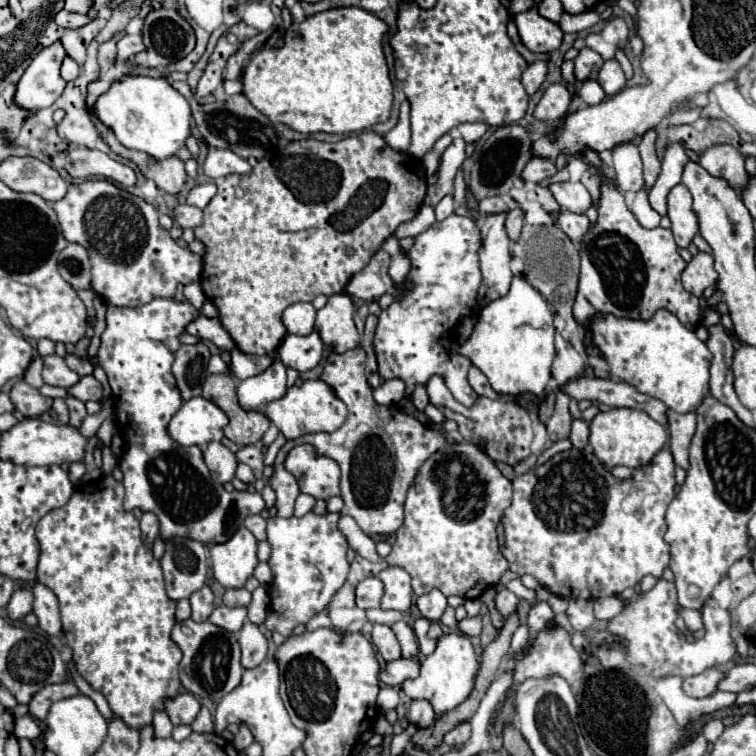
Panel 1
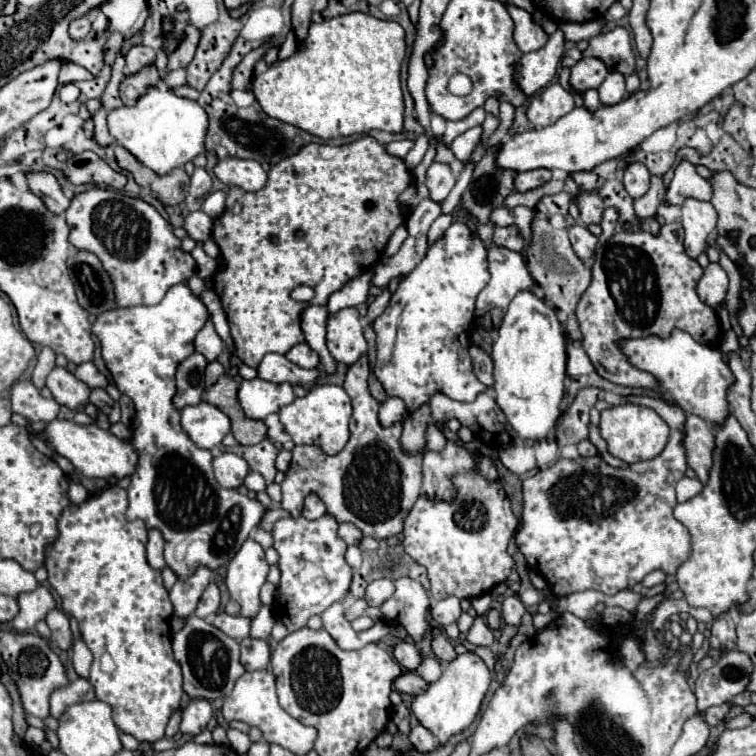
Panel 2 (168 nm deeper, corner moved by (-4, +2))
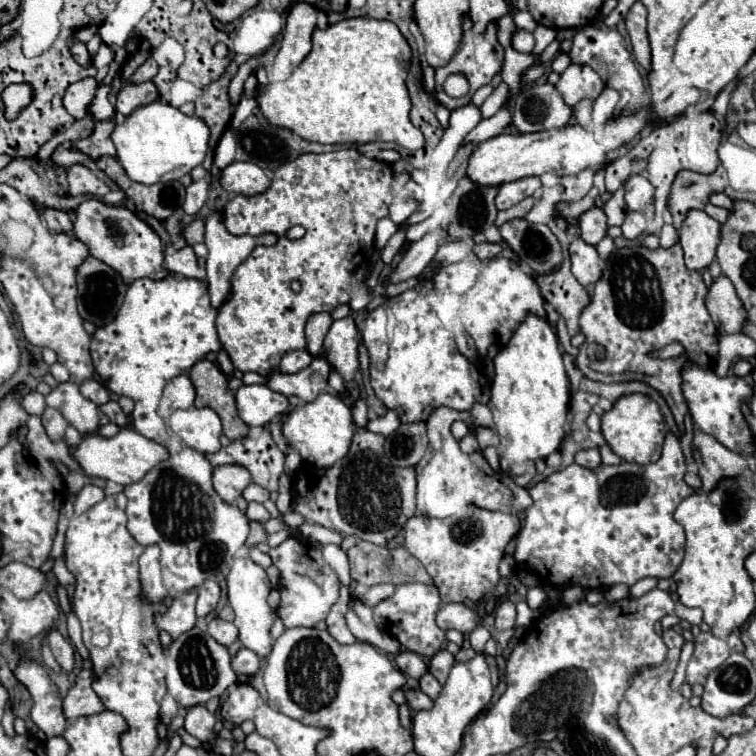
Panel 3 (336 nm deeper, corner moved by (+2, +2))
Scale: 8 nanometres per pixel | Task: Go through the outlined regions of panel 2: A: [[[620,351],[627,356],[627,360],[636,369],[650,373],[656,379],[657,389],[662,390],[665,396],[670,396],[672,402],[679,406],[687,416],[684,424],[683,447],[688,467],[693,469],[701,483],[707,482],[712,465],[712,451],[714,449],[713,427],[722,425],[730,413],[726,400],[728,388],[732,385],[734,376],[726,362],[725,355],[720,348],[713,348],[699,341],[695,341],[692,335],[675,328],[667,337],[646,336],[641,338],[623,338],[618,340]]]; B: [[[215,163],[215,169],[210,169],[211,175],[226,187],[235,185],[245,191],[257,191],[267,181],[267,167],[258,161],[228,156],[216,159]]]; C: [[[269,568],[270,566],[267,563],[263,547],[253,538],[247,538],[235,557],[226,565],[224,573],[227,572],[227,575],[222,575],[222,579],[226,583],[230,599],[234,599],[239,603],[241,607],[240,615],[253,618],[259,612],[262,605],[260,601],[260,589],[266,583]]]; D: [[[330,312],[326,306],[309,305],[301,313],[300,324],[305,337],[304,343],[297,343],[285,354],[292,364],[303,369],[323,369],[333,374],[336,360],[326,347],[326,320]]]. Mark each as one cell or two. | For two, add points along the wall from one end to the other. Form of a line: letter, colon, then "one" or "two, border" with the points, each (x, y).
A: two, border (687, 415), (689, 413), (697, 414), (713, 426)
B: one
C: one
D: two, border (305, 341), (318, 355), (321, 368)

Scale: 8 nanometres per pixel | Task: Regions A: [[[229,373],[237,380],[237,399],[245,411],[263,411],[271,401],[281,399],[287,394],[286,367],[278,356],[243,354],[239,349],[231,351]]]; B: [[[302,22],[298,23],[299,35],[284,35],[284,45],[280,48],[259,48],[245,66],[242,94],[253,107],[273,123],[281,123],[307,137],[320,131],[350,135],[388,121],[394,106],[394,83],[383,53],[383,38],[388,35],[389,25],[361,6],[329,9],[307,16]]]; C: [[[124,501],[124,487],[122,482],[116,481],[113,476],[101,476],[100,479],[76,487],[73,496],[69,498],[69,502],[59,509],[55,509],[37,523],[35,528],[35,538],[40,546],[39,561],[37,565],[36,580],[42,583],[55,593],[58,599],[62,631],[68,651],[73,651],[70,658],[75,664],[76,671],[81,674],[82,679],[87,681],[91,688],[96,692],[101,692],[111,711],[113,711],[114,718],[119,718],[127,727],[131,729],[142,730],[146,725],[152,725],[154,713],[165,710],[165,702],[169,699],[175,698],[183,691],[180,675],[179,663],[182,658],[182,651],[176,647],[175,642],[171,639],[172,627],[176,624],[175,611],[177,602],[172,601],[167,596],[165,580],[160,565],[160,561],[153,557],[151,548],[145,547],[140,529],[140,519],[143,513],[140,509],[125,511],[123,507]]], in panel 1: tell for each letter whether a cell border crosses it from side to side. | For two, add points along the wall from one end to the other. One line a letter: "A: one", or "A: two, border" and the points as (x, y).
A: two, border (275, 355), (273, 361), (261, 373), (255, 376), (248, 376), (237, 382)
B: one
C: one

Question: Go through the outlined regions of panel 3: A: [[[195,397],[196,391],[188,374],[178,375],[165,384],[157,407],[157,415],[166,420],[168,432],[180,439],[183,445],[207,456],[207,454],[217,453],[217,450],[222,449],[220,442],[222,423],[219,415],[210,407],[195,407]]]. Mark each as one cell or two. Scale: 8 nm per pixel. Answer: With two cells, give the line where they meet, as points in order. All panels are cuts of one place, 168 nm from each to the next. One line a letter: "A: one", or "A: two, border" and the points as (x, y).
A: two, border (193, 406), (177, 408), (165, 419)

